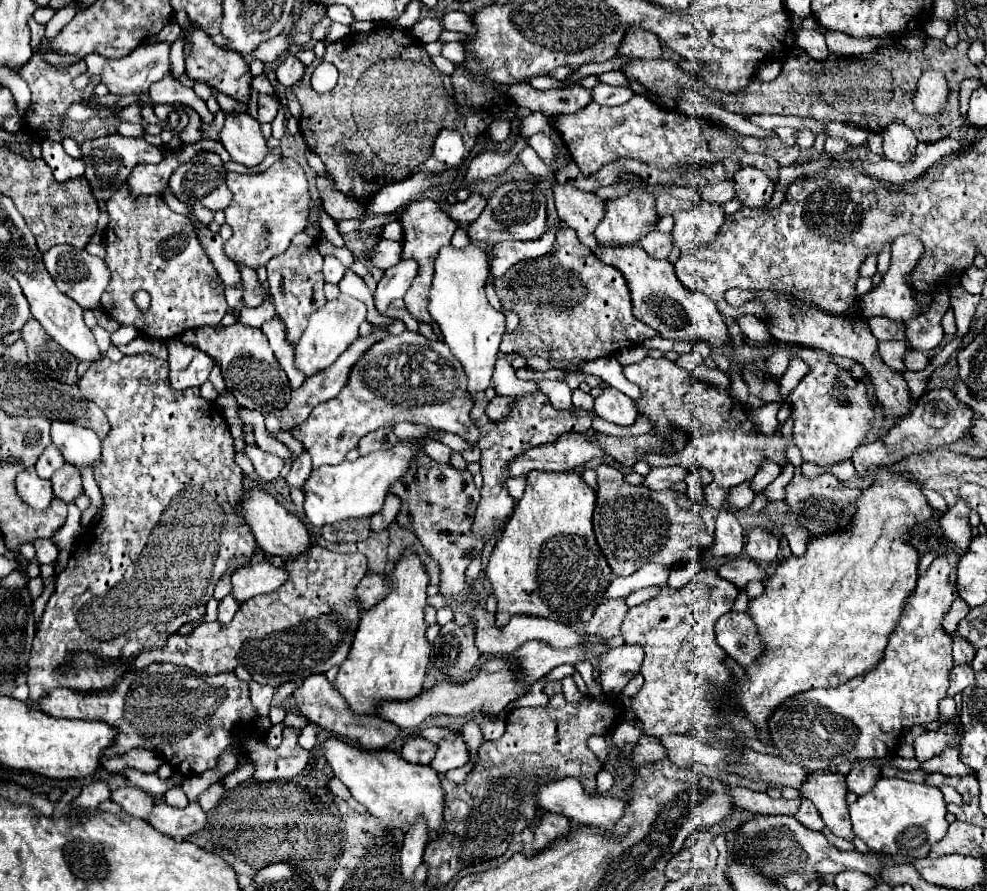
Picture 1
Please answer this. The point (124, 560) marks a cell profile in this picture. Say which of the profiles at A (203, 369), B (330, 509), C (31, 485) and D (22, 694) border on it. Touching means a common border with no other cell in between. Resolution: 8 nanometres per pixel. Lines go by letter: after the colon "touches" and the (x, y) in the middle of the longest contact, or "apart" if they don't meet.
A: touches (170, 382)
B: apart
C: apart
D: touches (28, 688)

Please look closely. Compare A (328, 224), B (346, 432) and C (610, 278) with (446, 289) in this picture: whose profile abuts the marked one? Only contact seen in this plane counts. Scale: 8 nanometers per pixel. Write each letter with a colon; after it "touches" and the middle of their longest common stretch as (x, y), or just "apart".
A: apart
B: touches (460, 365)
C: touches (500, 342)

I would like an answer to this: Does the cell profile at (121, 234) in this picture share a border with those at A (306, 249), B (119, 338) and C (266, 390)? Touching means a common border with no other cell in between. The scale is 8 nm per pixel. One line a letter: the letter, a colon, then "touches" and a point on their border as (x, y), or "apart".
A: apart
B: touches (133, 326)
C: touches (198, 326)

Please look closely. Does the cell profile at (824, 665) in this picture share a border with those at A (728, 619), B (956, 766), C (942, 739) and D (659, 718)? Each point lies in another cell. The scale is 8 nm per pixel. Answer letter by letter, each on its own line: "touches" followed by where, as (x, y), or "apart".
A: touches (759, 640)
B: apart
C: apart
D: touches (739, 710)

